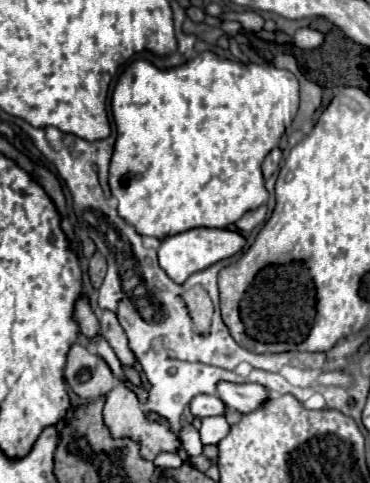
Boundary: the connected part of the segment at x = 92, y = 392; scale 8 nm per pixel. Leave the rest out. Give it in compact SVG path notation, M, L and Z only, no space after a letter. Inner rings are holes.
M73 344L67 354L65 380L83 400L101 398L115 386L115 376L109 366L97 354L91 354L79 344Z

